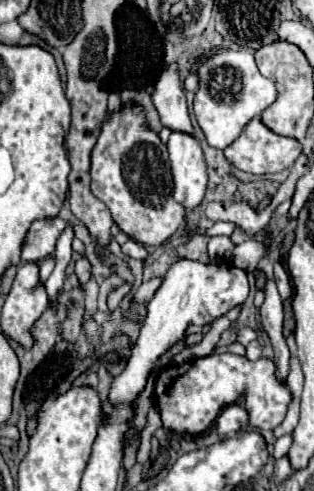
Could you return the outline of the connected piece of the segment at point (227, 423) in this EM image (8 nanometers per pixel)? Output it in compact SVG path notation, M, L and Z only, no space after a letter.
M231 404L231 406L225 406L219 416L215 418L215 432L219 436L231 436L235 432L241 430L241 426L247 424L247 412L243 406L239 404Z

